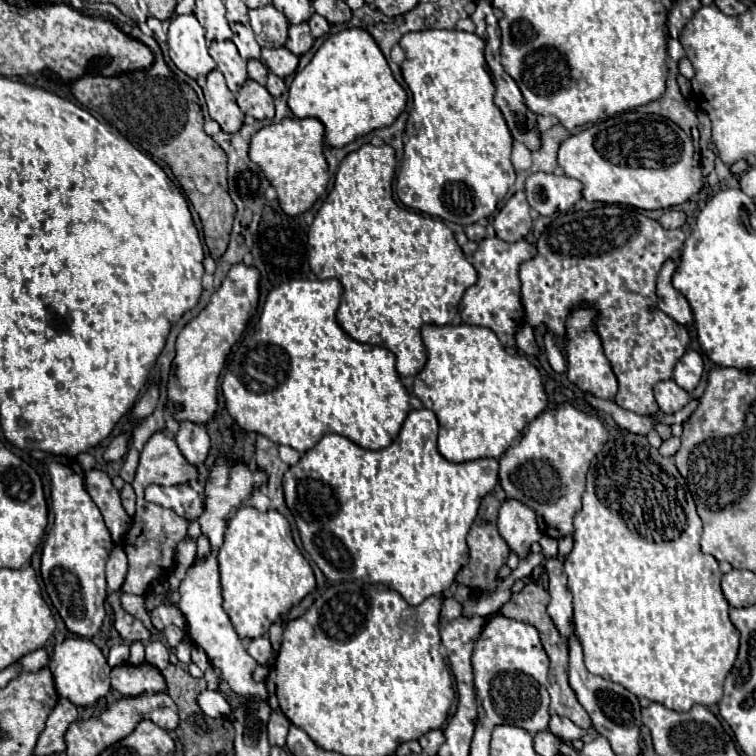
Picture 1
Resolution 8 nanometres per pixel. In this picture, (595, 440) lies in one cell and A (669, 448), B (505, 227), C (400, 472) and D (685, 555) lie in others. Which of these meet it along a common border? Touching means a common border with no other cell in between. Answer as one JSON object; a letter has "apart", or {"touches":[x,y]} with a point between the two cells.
{"A":"apart","B":"apart","C":{"touches":[498,473]},"D":{"touches":[584,486]}}

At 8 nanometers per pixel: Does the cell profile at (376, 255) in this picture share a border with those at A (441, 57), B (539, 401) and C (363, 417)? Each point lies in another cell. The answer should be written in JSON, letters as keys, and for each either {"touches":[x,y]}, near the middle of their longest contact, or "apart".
{"A":{"touches":[425,214]},"B":{"touches":[425,345]},"C":{"touches":[351,336]}}

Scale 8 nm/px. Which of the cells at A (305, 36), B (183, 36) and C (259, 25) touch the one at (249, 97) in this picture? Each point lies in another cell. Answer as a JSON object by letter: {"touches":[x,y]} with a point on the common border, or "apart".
{"A":"apart","B":"apart","C":"apart"}

